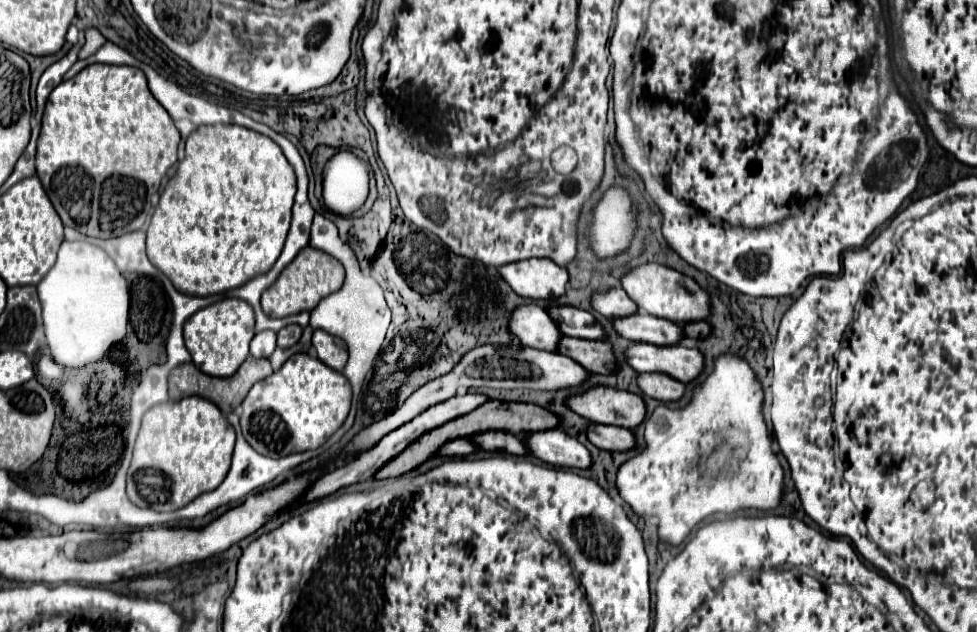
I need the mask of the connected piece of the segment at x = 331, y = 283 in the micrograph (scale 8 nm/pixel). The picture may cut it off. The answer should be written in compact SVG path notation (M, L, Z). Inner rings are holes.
M307 247L303 249L303 253L299 253L299 257L295 257L291 265L287 265L287 269L283 269L275 285L271 285L271 289L263 293L261 297L263 313L267 313L269 317L287 317L301 311L311 311L323 297L335 293L343 285L343 279L345 269L337 259L333 259L325 251Z

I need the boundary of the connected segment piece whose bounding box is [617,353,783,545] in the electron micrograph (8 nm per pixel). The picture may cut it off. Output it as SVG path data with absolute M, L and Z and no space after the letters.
M723 355L721 361L715 363L715 371L707 377L705 383L696 384L691 402L683 409L672 409L665 404L655 409L655 413L647 419L645 441L647 449L627 463L621 465L617 473L617 487L621 479L621 493L635 495L633 501L627 501L637 515L659 517L659 537L671 545L679 545L691 529L713 513L733 513L739 507L755 507L755 509L773 509L781 499L783 485L783 469L773 453L763 453L763 449L771 451L769 435L765 427L765 419L761 415L763 393L757 383L753 383L753 373L747 369L747 361L735 355Z

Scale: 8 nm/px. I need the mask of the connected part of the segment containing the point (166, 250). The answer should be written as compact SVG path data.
M209 125L209 127L197 127L189 137L187 137L187 145L185 145L185 159L179 163L177 167L177 175L173 179L169 179L165 191L159 197L159 205L151 217L149 229L147 229L147 257L149 261L161 271L165 273L171 283L175 285L177 291L187 293L187 295L199 295L199 297L207 297L207 295L217 295L229 289L237 289L239 285L245 285L251 277L257 277L259 273L267 273L267 269L271 269L271 265L277 261L285 237L289 231L289 223L291 223L291 205L293 205L293 197L297 191L297 183L295 183L295 173L289 165L289 161L285 159L283 151L265 135L253 133L251 129L245 127L237 127L237 125Z

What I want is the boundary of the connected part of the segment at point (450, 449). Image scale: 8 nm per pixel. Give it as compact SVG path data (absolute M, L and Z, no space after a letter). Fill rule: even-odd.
M461 437L461 439L457 439L457 441L447 441L447 443L439 449L437 455L443 455L443 457L463 457L463 455L475 453L477 449L479 449L479 447L477 447L471 439Z

